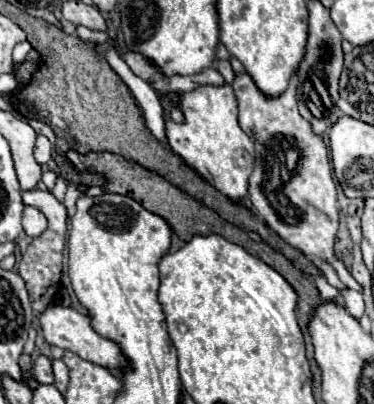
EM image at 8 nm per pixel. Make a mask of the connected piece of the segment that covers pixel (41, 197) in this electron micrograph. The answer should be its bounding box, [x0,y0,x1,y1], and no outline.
[19,188,67,314]

